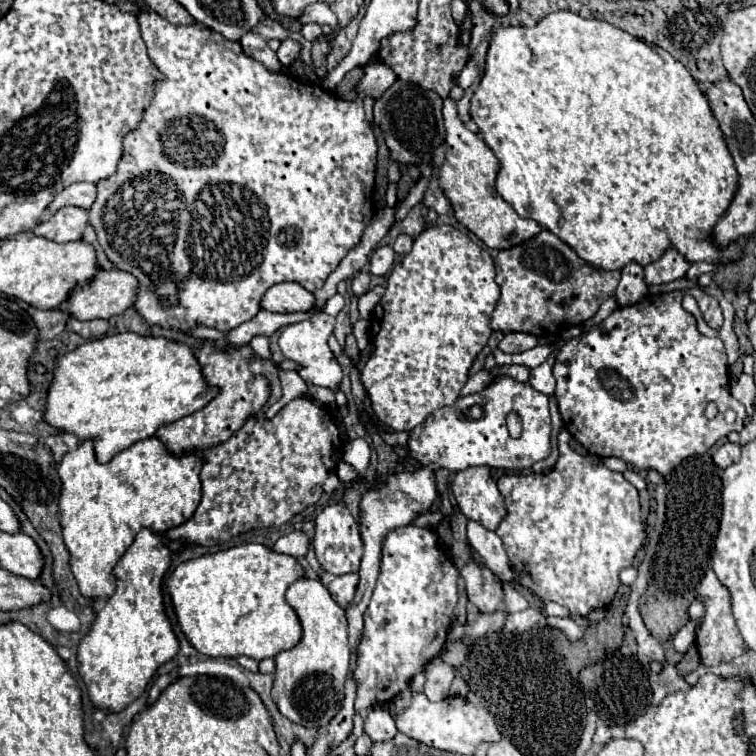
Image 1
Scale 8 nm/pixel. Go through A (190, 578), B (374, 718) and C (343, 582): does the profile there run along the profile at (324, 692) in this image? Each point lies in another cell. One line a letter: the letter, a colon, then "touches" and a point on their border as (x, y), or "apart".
A: touches (296, 614)
B: apart
C: touches (334, 599)

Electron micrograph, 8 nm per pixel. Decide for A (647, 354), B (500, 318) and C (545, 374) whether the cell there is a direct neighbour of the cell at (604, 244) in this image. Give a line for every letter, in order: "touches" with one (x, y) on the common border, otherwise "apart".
A: apart
B: touches (576, 252)
C: apart

